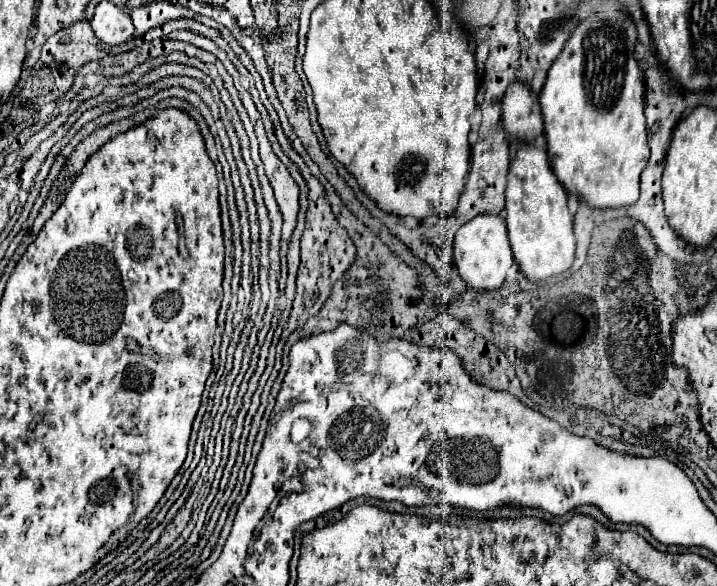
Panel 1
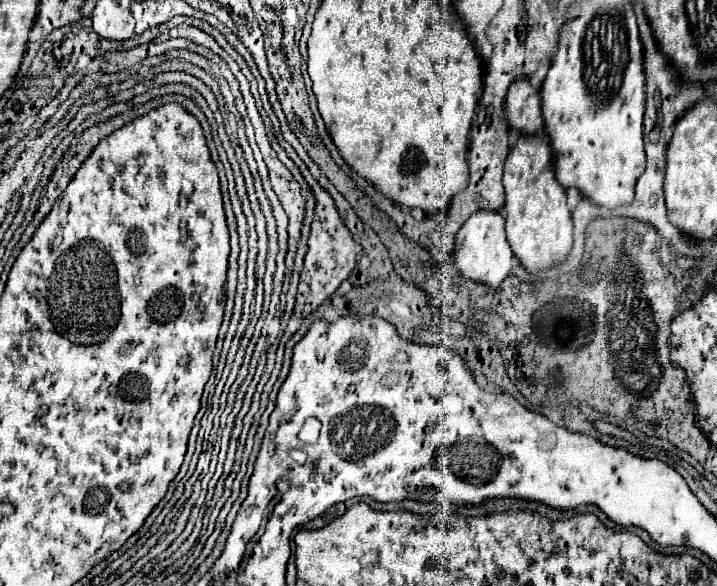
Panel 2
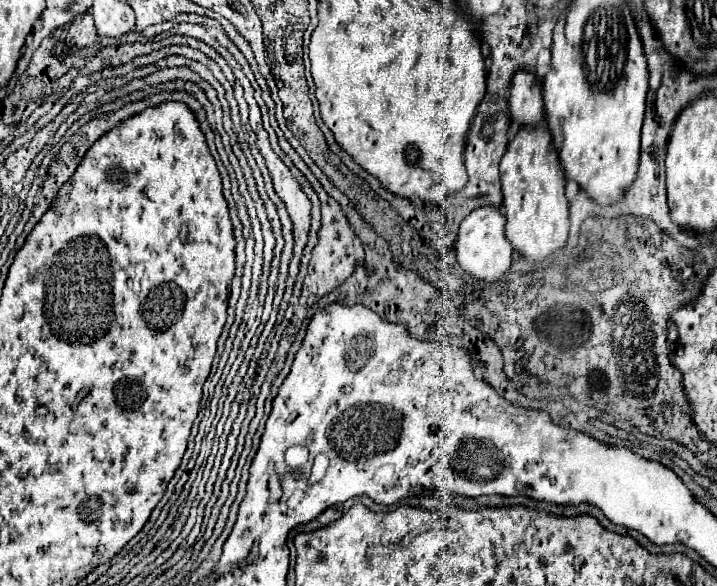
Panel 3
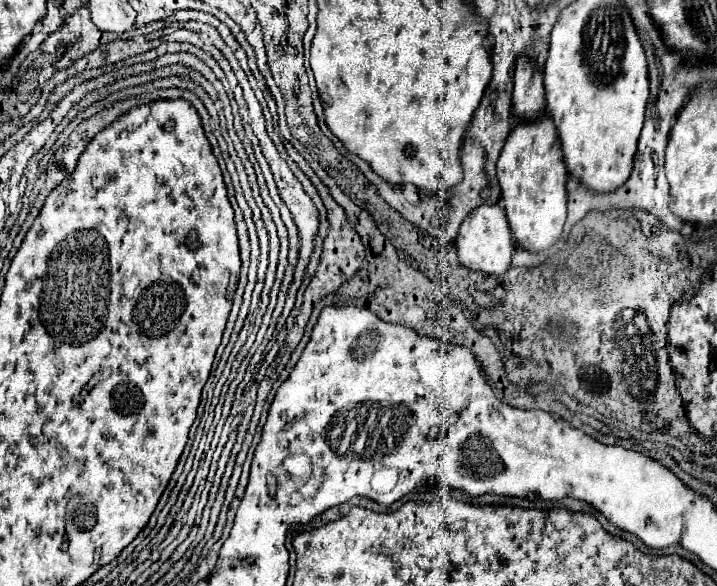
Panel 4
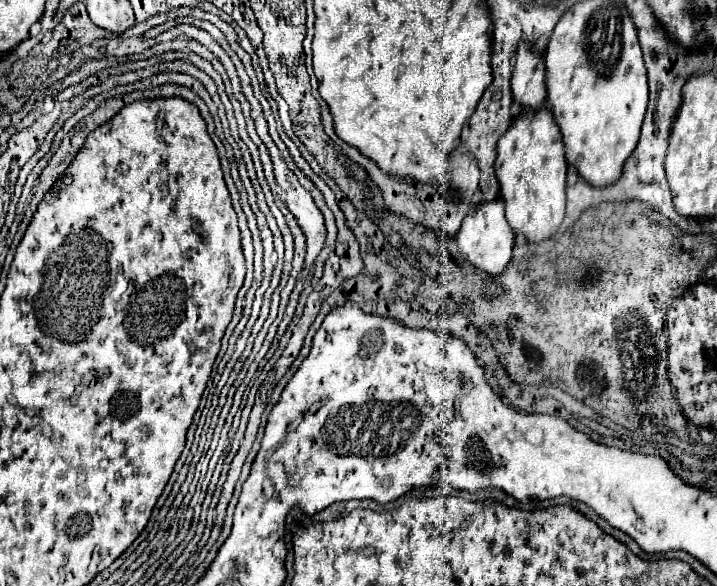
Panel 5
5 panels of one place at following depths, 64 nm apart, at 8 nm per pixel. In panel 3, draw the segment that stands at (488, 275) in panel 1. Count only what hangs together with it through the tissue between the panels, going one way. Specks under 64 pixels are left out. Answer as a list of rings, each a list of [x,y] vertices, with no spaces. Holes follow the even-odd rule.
[[[476,208],[460,224],[460,232],[458,232],[454,250],[456,250],[458,264],[472,278],[478,278],[484,282],[498,282],[510,270],[512,246],[504,236],[504,224],[506,224],[504,214],[500,210],[494,210],[494,208]]]

